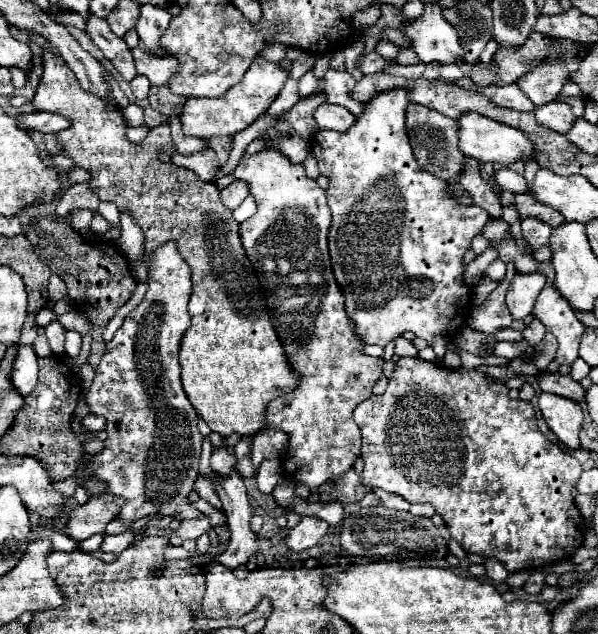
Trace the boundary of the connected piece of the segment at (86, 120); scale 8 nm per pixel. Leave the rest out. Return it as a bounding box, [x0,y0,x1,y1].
[32,48,298,438]

